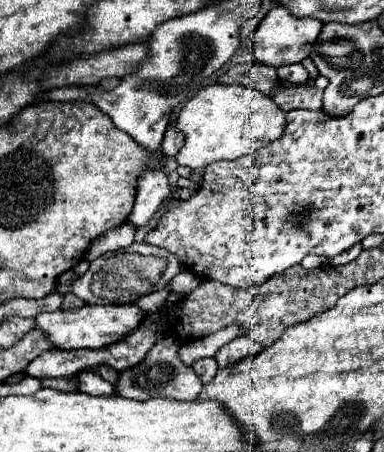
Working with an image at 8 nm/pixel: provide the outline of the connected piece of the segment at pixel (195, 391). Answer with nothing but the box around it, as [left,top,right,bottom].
[114,337,202,401]

